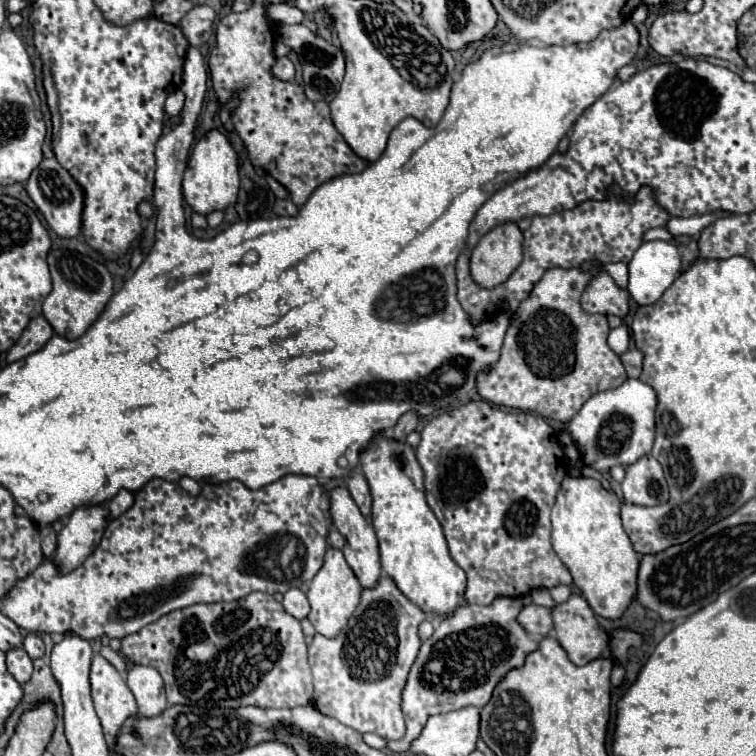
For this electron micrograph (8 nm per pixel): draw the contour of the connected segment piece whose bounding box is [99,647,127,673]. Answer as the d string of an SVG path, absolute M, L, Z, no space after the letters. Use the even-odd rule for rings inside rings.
M101 647L99 651L115 669L119 669L121 673L127 673L127 667L125 667L125 659L121 657L121 653L115 653L111 647Z

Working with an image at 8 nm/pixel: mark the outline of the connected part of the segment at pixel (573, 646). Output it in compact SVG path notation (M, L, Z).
M571 595L565 603L555 605L551 609L551 617L553 617L553 635L557 637L557 641L567 651L569 659L575 665L585 665L585 663L593 661L607 647L607 631L597 621L593 609L589 607L589 603L581 595Z

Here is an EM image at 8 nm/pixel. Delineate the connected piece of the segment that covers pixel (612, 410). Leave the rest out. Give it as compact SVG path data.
M627 379L615 389L595 393L581 411L565 423L565 431L573 437L585 465L599 473L607 473L615 465L627 467L651 453L655 439L655 405L655 391L647 383Z

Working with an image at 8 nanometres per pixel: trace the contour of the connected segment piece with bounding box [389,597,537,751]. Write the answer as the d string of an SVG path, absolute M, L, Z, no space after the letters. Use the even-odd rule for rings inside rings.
M497 597L491 605L463 605L457 607L449 617L441 619L437 629L429 639L423 641L419 655L409 671L407 683L401 693L401 709L405 715L405 725L407 725L407 735L401 741L389 743L391 751L407 751L407 745L419 737L423 725L427 723L427 717L439 715L439 713L449 713L457 711L463 707L483 707L491 699L491 689L497 685L499 677L507 673L513 667L523 665L525 655L537 649L537 641L533 637L527 637L523 629L519 629L519 623L515 621L515 613L523 603L517 597Z

